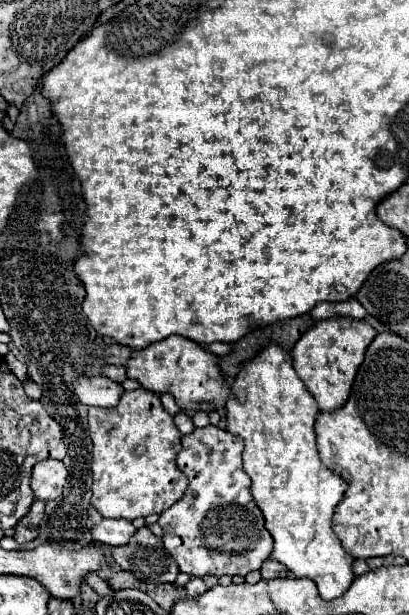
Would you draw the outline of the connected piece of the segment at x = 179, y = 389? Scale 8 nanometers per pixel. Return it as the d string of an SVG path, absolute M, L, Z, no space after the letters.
M179 335L167 337L141 351L135 351L127 363L127 377L137 379L149 391L171 393L183 411L223 411L227 397L231 395L231 385L227 385L227 379L221 373L219 357L203 349L199 343L193 343L191 339Z

